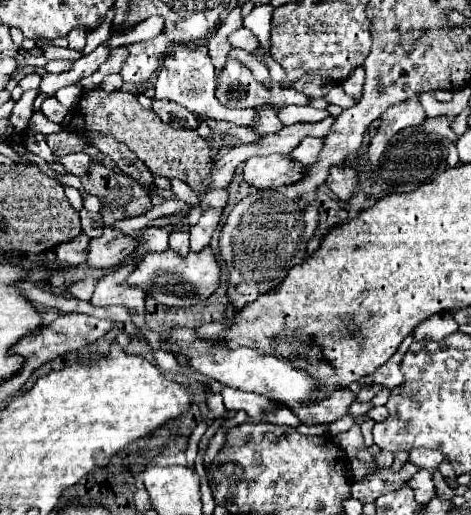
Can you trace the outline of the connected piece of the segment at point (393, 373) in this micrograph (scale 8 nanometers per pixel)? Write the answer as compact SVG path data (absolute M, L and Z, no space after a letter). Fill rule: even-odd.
M409 336L409 338L399 346L399 350L389 358L389 362L385 362L383 366L379 366L379 368L375 370L375 374L373 374L375 384L381 384L381 386L393 390L393 388L401 386L401 382L405 382L405 380L403 380L403 374L401 374L401 370L399 370L399 364L401 364L401 358L405 356L405 352L409 350L411 342L413 342L413 338Z

